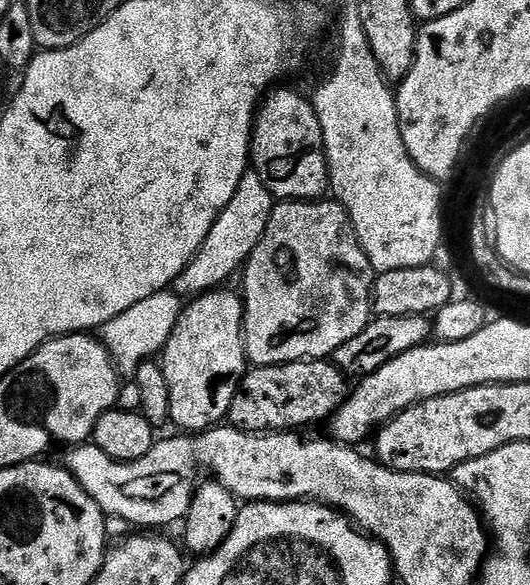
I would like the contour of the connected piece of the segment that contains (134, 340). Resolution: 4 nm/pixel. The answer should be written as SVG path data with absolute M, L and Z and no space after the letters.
M172 289L155 292L155 296L147 296L147 300L139 300L127 312L119 312L115 320L111 320L103 328L103 341L113 364L118 371L136 371L144 362L156 359L164 350L167 340L171 340L171 332L175 332L175 324L183 309L183 299Z

